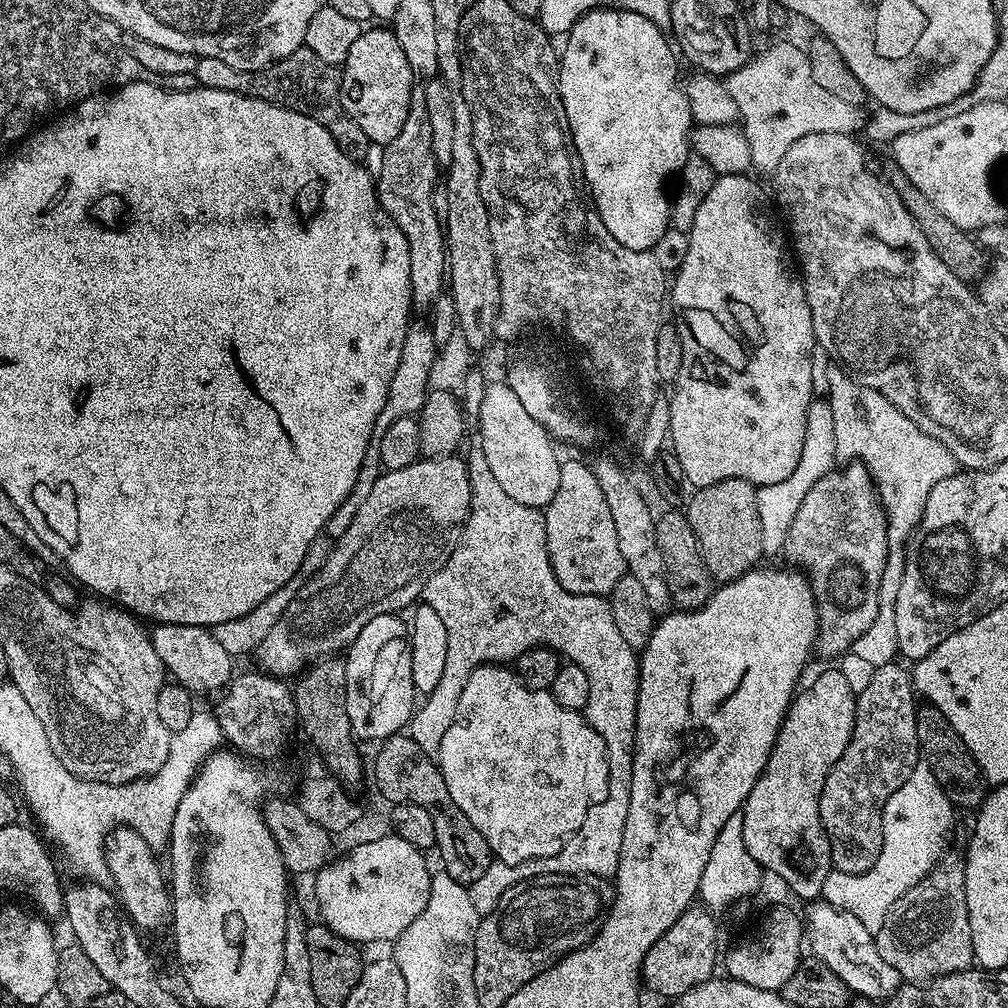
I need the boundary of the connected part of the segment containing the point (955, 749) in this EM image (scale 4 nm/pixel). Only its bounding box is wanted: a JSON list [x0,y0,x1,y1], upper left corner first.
[916,706,985,809]

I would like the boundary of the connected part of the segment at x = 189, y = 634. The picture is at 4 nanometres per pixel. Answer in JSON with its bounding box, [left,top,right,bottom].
[150,624,234,694]

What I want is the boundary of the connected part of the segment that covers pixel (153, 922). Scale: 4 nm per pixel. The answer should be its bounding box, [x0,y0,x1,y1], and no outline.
[104,828,170,933]

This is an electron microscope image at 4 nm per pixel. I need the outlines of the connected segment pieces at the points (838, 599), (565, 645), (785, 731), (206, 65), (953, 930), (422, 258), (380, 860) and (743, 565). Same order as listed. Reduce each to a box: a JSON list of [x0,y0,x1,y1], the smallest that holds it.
[[782,462,888,658],[406,450,640,918],[742,666,858,902],[196,47,370,161],[874,851,973,986],[374,82,448,309],[315,834,433,946],[686,478,764,582]]

